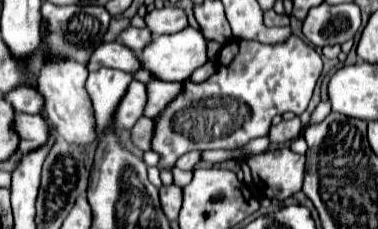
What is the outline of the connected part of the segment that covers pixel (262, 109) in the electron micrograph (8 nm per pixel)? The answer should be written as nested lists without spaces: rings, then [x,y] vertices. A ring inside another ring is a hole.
[[[290,36],[278,44],[260,44],[254,40],[232,40],[220,50],[218,70],[202,84],[192,84],[186,80],[184,92],[176,98],[164,116],[156,120],[156,132],[152,140],[152,150],[160,154],[158,168],[172,168],[176,158],[190,150],[238,150],[258,136],[266,136],[270,122],[276,114],[294,112],[302,114],[308,108],[314,86],[322,74],[320,54],[298,36]]]

